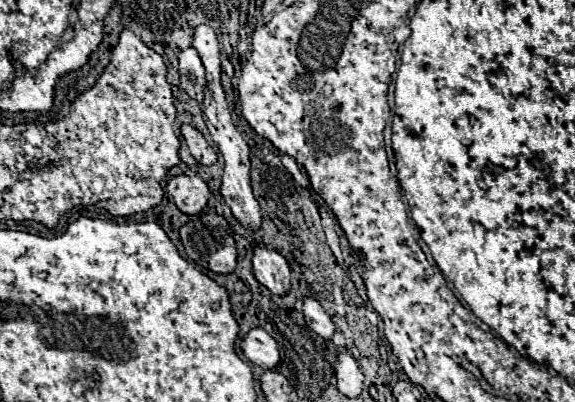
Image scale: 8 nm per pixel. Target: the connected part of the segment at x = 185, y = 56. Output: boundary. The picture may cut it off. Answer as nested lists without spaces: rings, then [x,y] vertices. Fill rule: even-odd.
[[[194,47],[184,49],[180,55],[180,87],[198,103],[204,99],[204,87],[206,87],[206,77],[204,77],[204,67],[200,61],[200,55],[196,53]]]

